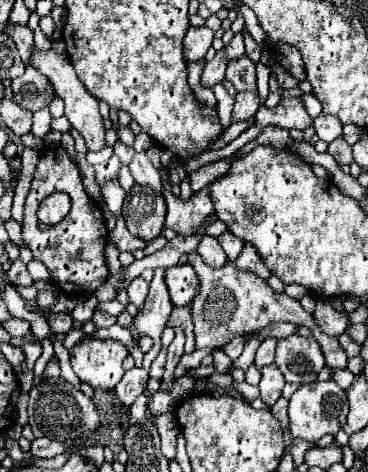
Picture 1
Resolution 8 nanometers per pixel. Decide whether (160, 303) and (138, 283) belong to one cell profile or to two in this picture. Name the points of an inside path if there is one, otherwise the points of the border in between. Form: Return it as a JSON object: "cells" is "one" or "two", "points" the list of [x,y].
{"cells":"two","points":[[140,309],[143,307],[143,304],[146,300],[146,295],[148,295],[149,293],[150,282]]}

